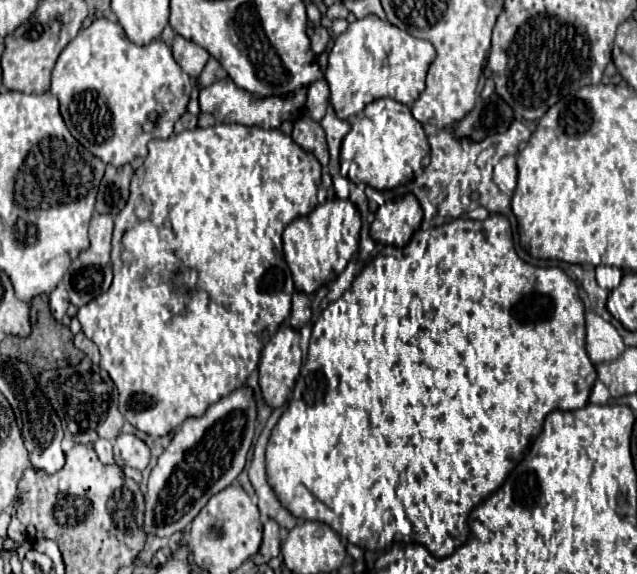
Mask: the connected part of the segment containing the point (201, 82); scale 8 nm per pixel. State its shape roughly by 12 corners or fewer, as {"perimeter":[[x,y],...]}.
{"perimeter":[[210,58],[198,76],[198,88],[226,78],[228,74]]}

